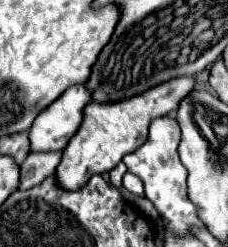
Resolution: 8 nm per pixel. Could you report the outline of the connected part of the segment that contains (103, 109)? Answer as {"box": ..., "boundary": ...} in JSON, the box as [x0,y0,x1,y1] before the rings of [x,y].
{"box":[55,77,193,191],"boundary":[[[181,77],[179,81],[167,81],[167,85],[157,85],[155,89],[149,89],[131,101],[121,101],[119,105],[87,105],[83,109],[79,131],[71,137],[63,151],[61,163],[55,169],[55,185],[65,191],[79,191],[93,175],[115,169],[127,153],[139,149],[147,141],[151,121],[175,111],[179,101],[193,89],[193,85],[193,77]]]}

